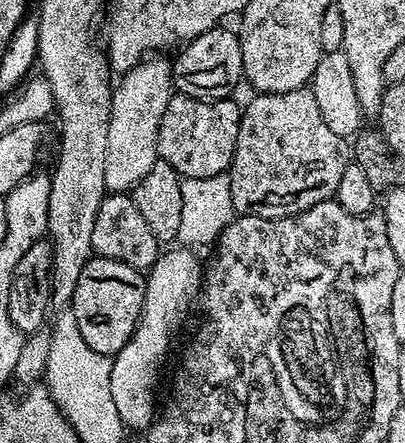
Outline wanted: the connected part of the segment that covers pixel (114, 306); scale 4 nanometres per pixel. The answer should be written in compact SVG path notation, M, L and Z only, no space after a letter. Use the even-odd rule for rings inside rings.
M90 258L78 274L78 286L74 286L70 310L86 346L109 358L132 340L134 330L144 309L144 286L146 280L137 269L122 262Z

